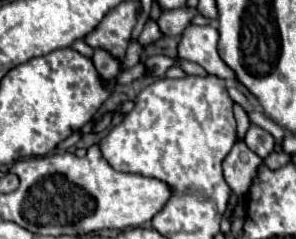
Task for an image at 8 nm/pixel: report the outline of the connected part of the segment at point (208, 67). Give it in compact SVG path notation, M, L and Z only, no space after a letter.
M188 26L182 32L178 56L190 62L198 62L206 72L212 72L222 80L232 80L244 96L252 96L248 88L236 80L232 68L228 68L228 64L224 64L224 60L218 56L218 32L214 26Z

